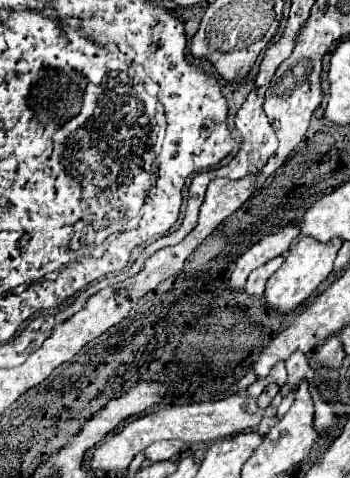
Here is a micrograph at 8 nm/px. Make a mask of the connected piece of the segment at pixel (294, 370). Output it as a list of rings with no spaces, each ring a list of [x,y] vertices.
[[[296,352],[296,354],[292,354],[288,360],[286,360],[286,370],[288,370],[288,382],[280,388],[280,392],[282,392],[282,396],[284,394],[288,394],[292,388],[296,388],[304,378],[308,378],[310,382],[314,380],[314,370],[308,366],[308,360],[306,360],[306,356],[304,354],[300,354],[300,352]]]

